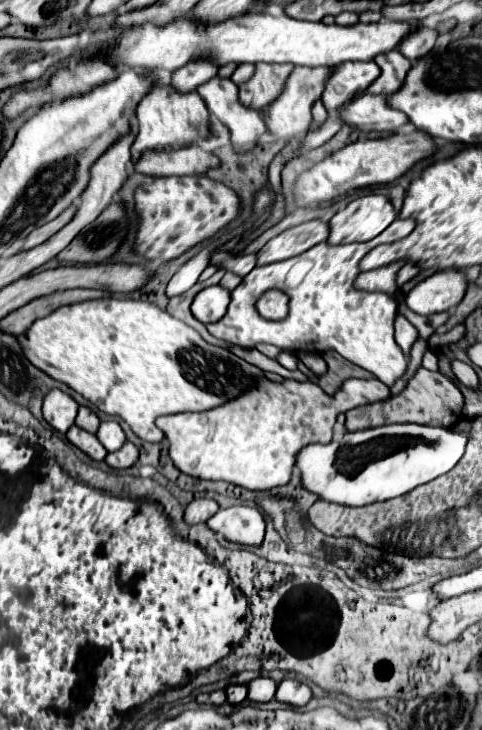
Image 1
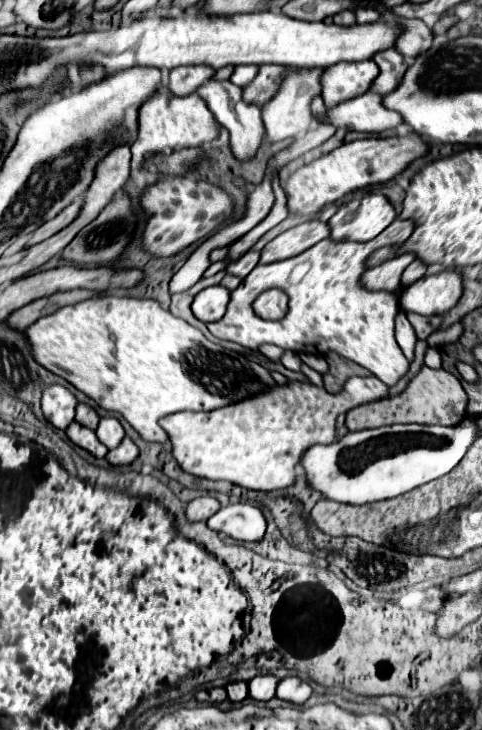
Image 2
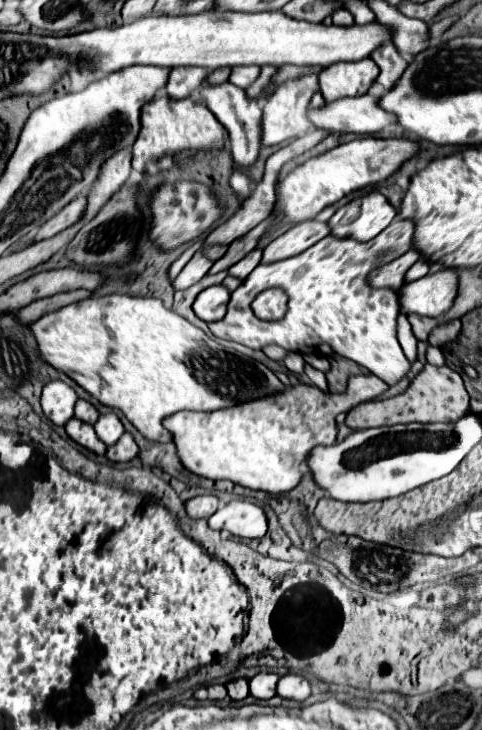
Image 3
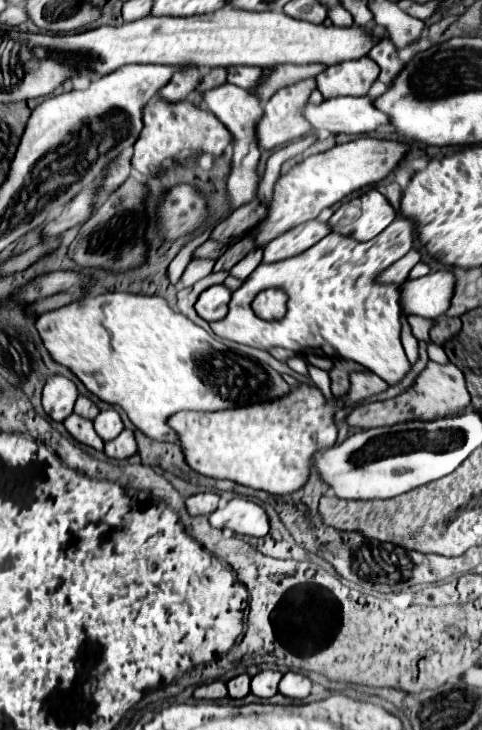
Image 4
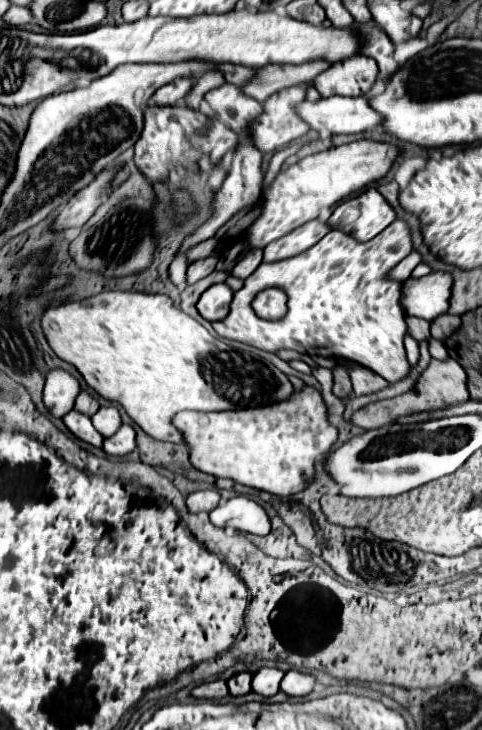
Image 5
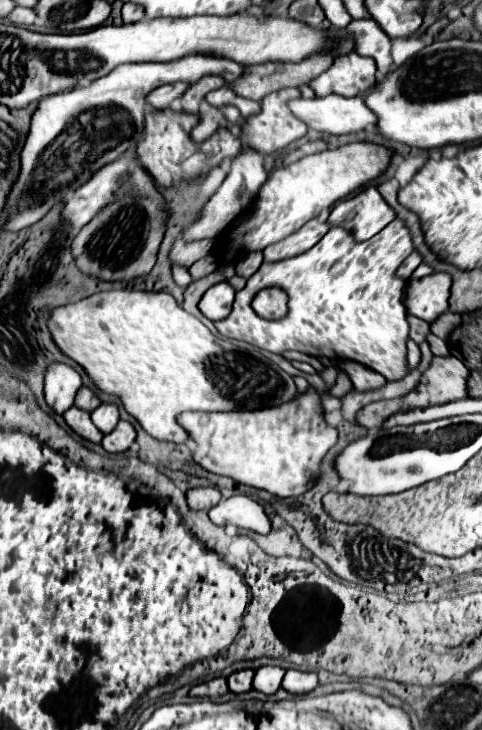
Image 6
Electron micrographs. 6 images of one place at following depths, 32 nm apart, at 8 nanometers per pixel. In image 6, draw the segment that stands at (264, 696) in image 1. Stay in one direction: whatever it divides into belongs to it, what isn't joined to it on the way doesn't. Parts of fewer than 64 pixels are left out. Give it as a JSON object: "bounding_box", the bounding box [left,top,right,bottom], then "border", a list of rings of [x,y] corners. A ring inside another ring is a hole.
{"bounding_box":[252,666,284,696],"border":[[[262,666],[254,674],[252,688],[270,696],[280,688],[282,678],[284,678],[284,670],[282,668],[278,668],[278,666]]]}

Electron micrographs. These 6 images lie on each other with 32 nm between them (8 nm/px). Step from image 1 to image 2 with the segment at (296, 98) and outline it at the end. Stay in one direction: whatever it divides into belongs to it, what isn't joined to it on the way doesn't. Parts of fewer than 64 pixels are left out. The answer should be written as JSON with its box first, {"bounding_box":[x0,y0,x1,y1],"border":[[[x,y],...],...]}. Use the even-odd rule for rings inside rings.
{"bounding_box":[262,68,324,142],"border":[[[296,68],[284,82],[280,92],[262,108],[262,120],[266,126],[266,136],[270,142],[280,142],[286,138],[296,138],[300,134],[306,134],[312,126],[312,114],[310,104],[312,100],[322,92],[320,78],[324,74],[324,68]]]}

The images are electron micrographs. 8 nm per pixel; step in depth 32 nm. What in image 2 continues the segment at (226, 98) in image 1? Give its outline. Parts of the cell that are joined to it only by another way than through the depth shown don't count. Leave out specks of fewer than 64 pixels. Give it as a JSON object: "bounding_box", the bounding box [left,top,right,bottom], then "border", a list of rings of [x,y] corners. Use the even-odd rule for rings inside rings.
{"bounding_box":[198,80,264,158],"border":[[[208,80],[198,88],[200,98],[206,102],[208,110],[216,116],[216,120],[228,128],[230,132],[230,146],[236,158],[252,158],[262,142],[264,136],[264,124],[260,120],[260,108],[258,106],[248,106],[242,100],[242,90],[232,84],[230,80]]]}

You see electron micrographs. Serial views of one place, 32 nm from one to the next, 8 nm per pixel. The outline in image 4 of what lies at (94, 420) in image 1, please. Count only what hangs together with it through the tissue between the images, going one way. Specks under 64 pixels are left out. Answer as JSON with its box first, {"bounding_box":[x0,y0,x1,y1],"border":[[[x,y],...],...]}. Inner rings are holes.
{"bounding_box":[74,396,98,420],"border":[[[78,396],[76,400],[76,406],[74,406],[74,412],[86,420],[94,420],[98,416],[98,408],[94,402],[90,402],[86,396]]]}

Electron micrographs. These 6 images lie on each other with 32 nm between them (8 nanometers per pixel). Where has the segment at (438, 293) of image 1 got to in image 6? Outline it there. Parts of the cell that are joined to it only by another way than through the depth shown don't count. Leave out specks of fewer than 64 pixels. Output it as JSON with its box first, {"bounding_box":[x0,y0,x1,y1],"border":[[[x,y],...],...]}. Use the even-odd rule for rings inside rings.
{"bounding_box":[404,272,452,322],"border":[[[434,272],[420,280],[410,278],[404,290],[404,306],[408,314],[426,322],[434,322],[448,310],[452,278],[446,272]]]}

